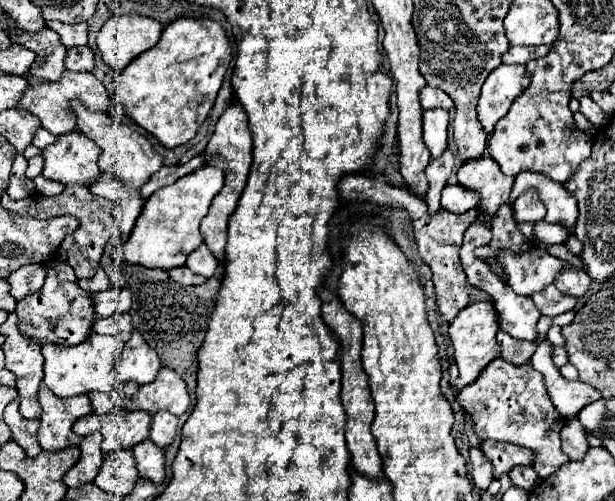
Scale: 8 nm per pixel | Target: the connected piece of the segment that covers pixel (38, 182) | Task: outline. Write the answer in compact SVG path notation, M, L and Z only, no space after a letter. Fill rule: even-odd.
M36 176L34 178L34 186L44 196L58 196L64 190L62 184L54 184L54 180L46 180L44 176Z

